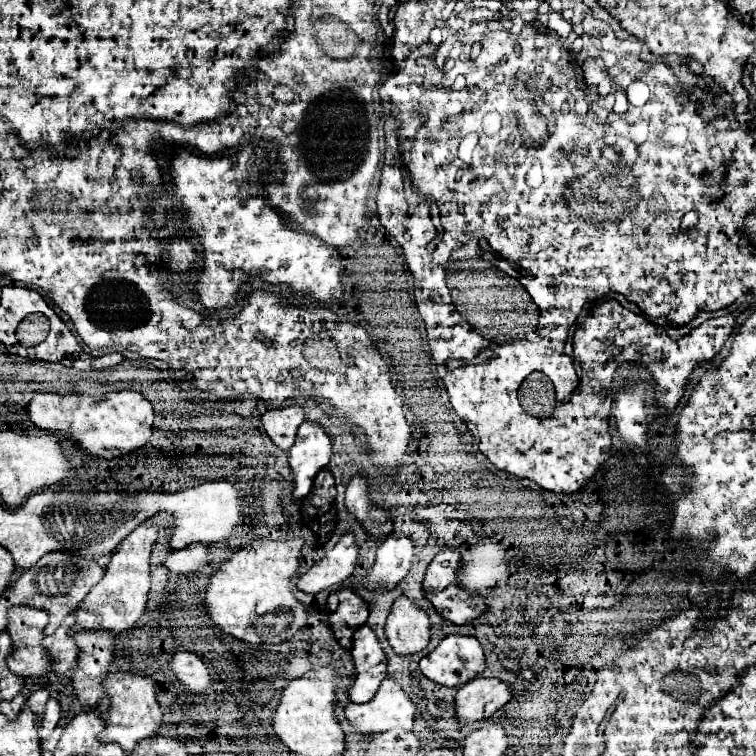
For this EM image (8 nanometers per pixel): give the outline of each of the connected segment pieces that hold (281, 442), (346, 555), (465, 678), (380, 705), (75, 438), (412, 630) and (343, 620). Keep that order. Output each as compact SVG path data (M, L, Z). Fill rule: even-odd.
M300 405L272 409L262 415L262 425L264 425L266 435L282 451L288 451L292 447L296 439L296 431L302 421L304 421L304 409Z
M352 533L342 535L338 545L326 553L322 561L318 561L314 567L310 567L306 573L298 577L298 591L316 595L324 589L340 587L344 579L352 575L356 569L356 557L358 557L358 547L354 541Z
M448 635L440 645L420 659L420 671L430 681L444 687L460 687L486 669L484 653L476 637Z
M386 677L380 685L376 697L364 705L348 703L344 707L346 719L352 723L354 731L360 735L384 733L396 727L412 731L416 705L400 691L392 677Z
M136 391L104 393L100 399L90 395L56 395L56 393L36 393L28 403L30 421L38 429L60 431L72 443L76 443L86 455L92 457L120 457L144 447L152 435L154 411L150 401L146 401Z
M408 597L394 601L384 631L390 647L398 655L414 655L426 649L430 641L428 615L418 609Z
M344 587L340 591L330 593L326 601L326 611L326 625L334 633L340 647L348 651L352 647L354 631L362 627L368 619L368 605L350 587Z

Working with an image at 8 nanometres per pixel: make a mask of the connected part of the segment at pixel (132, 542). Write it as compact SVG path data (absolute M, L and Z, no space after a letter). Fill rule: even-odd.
M136 527L112 553L104 577L100 583L92 587L86 599L76 609L74 629L108 629L108 631L124 631L130 629L140 615L144 613L148 589L150 589L150 547L156 543L158 527ZM80 623L102 623L102 627L80 627Z

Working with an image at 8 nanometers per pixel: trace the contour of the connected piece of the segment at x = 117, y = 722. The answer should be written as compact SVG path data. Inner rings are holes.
M108 673L102 681L108 697L110 697L110 707L104 715L104 733L98 735L102 743L118 743L124 751L134 751L136 743L142 739L154 735L162 723L162 709L156 701L154 693L154 683L148 677L138 677L130 673Z

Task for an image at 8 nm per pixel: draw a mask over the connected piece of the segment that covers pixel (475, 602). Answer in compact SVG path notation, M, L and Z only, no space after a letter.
M442 549L434 559L432 563L428 565L426 569L426 575L424 575L424 581L422 581L422 591L424 591L424 597L434 605L434 609L450 623L454 625L462 625L462 623L468 623L476 617L480 617L484 611L486 611L486 605L484 605L484 599L480 595L468 595L466 591L460 591L456 587L456 577L458 577L458 571L460 571L460 555L456 549Z

